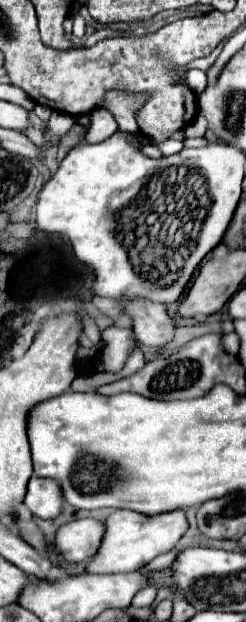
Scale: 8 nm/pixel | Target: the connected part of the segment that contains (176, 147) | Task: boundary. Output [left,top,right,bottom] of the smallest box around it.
[143,136,183,156]

